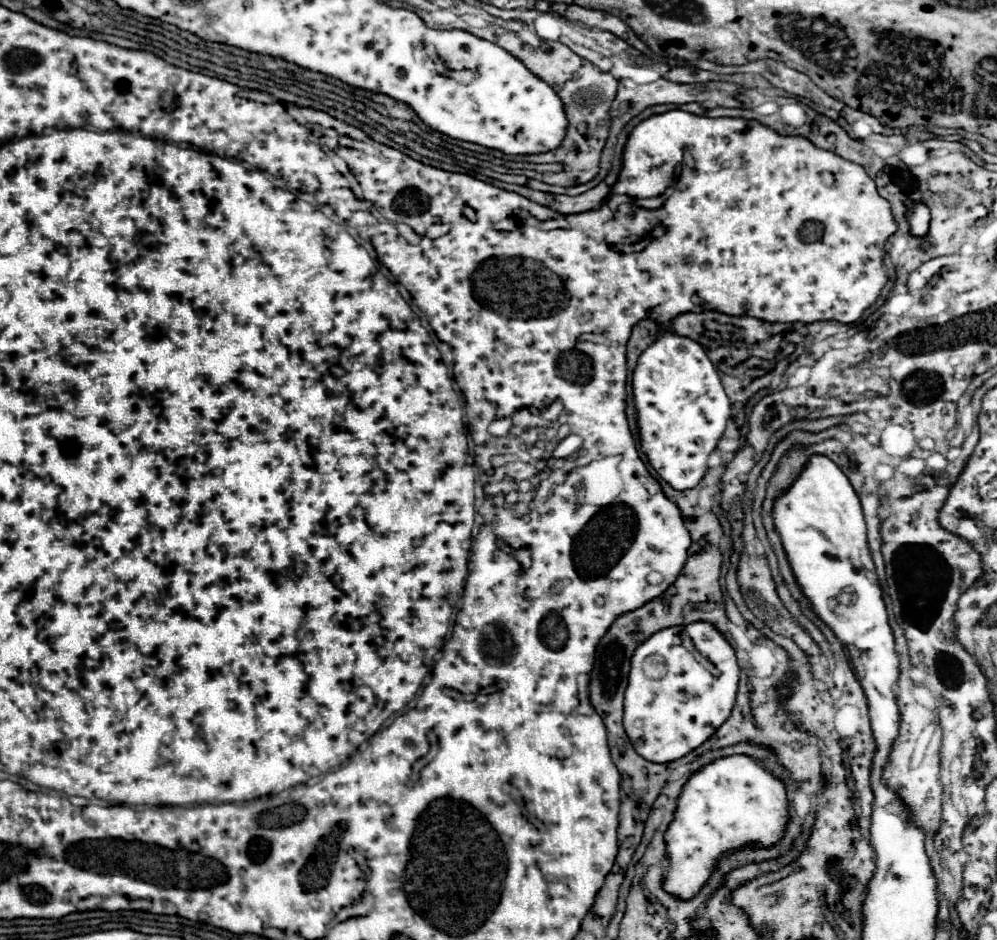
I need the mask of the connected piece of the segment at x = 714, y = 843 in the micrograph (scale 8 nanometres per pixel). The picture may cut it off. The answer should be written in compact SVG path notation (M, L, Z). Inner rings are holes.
M732 755L718 759L710 763L700 773L694 773L686 787L680 793L678 807L674 813L674 821L670 823L666 831L666 845L668 845L668 871L666 871L666 883L664 889L676 897L688 899L694 897L704 881L710 877L714 869L716 857L722 853L722 849L738 849L748 843L758 843L764 847L770 847L776 843L786 827L786 791L784 785L772 777L764 767L760 767L758 761L744 757L744 755Z

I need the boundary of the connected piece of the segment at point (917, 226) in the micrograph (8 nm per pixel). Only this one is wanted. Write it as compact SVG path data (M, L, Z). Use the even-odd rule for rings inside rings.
M922 201L906 203L906 221L910 225L910 235L924 237L930 227L930 209Z

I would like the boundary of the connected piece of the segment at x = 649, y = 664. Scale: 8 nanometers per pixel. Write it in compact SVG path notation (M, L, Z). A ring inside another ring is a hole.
M694 623L686 629L662 629L638 645L630 663L624 694L623 725L630 741L636 745L636 753L648 761L670 763L684 757L710 739L730 717L740 669L734 649L722 633L714 629L714 625ZM700 627L706 631L700 631ZM682 631L690 635L696 653L686 651L682 645ZM702 657L706 657L714 667L706 667L706 659Z

